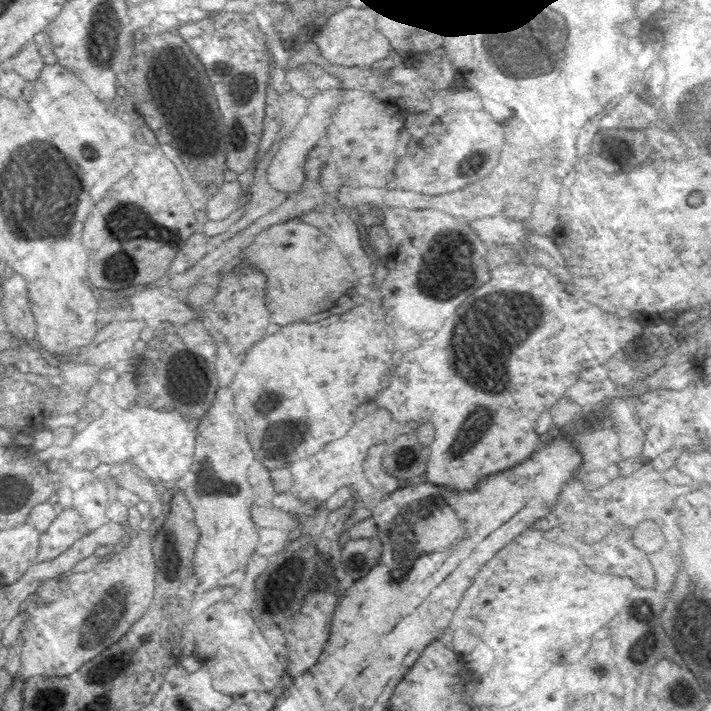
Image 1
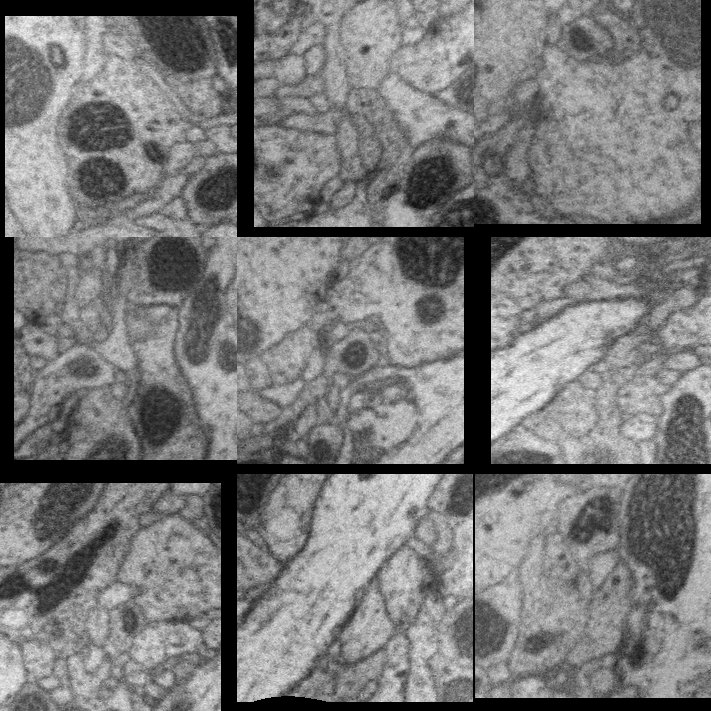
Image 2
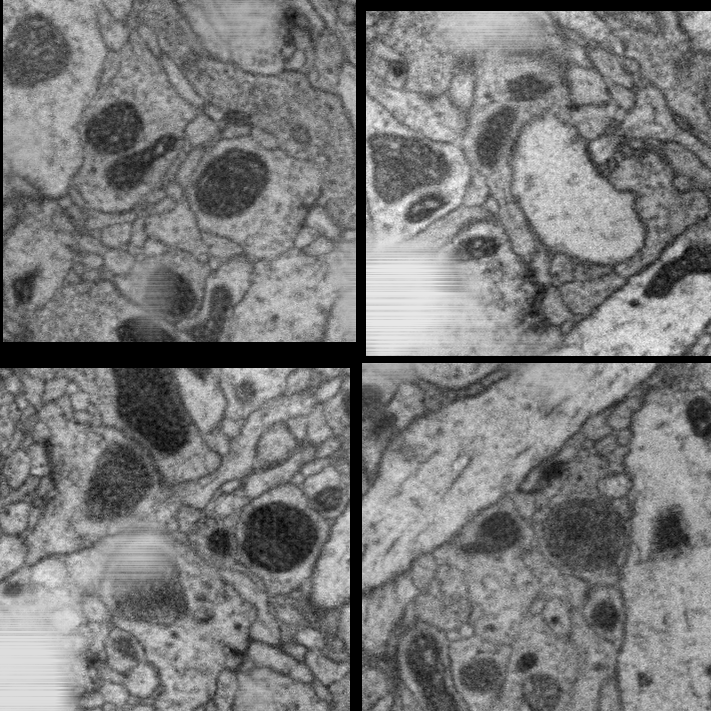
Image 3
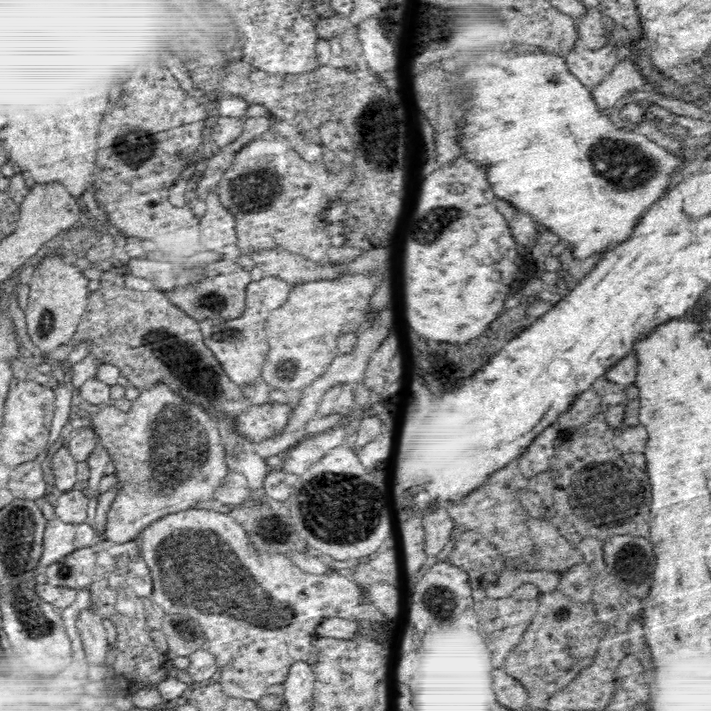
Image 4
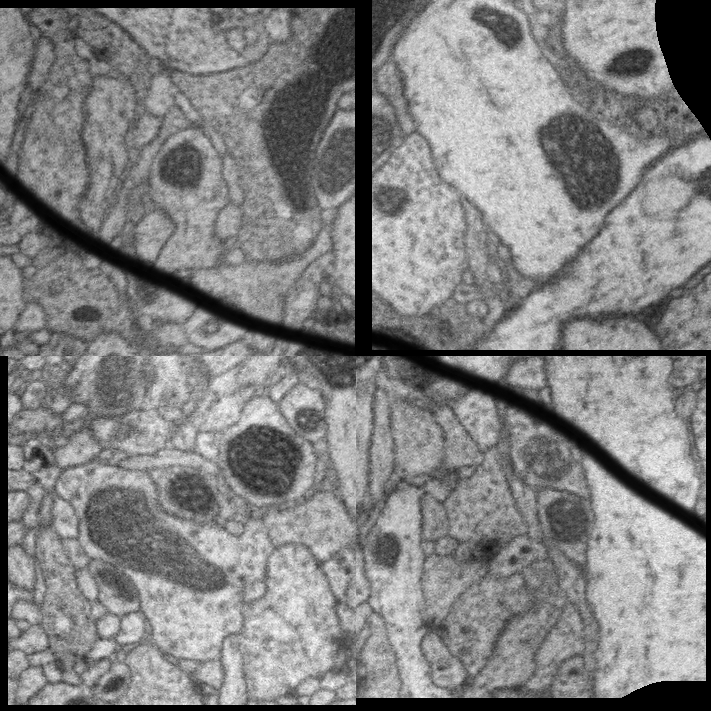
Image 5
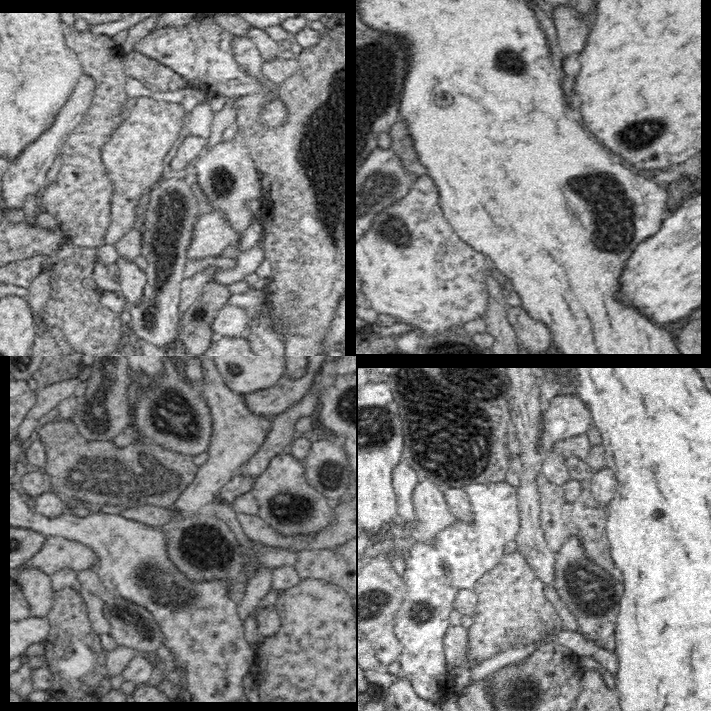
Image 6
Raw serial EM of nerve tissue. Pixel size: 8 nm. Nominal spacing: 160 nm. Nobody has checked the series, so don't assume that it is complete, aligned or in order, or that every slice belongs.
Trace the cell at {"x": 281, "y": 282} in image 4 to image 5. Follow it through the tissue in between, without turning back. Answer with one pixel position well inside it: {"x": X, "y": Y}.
{"x": 171, "y": 303}

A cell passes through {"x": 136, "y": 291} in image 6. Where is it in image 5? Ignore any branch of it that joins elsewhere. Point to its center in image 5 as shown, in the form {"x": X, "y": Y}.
{"x": 52, "y": 174}

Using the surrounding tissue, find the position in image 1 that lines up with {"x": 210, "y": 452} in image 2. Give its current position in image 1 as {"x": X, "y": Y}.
{"x": 218, "y": 565}

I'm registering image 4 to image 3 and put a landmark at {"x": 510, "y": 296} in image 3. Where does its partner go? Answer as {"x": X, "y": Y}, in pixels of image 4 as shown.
{"x": 507, "y": 257}

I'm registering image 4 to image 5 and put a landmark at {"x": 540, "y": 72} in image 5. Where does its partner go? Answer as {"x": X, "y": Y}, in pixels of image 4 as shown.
{"x": 582, "y": 96}

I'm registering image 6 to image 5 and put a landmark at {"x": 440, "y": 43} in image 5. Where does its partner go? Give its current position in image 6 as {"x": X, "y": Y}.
{"x": 470, "y": 100}

